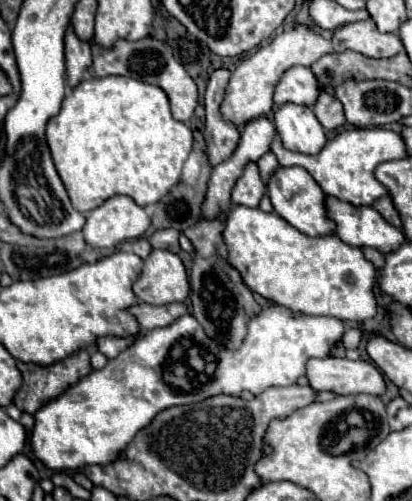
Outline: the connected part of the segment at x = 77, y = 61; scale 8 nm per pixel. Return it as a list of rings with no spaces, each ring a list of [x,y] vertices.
[[[71,26],[65,32],[65,60],[67,60],[69,84],[77,86],[83,80],[85,68],[89,68],[91,64],[91,48],[89,48],[89,42],[83,42],[77,38]]]

